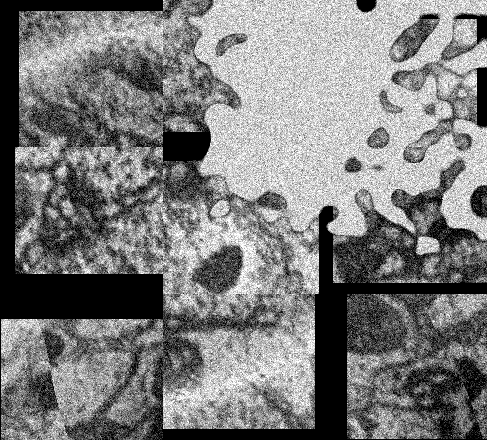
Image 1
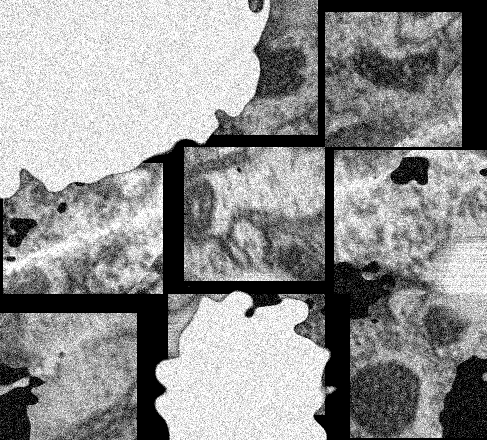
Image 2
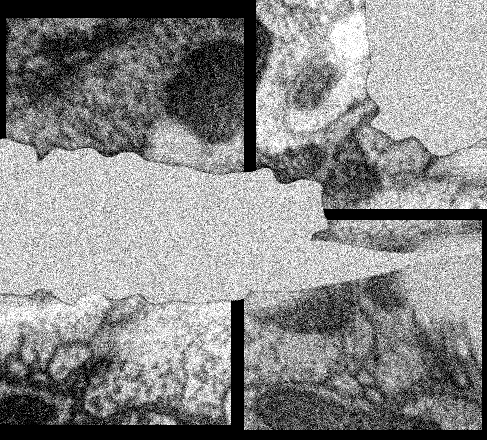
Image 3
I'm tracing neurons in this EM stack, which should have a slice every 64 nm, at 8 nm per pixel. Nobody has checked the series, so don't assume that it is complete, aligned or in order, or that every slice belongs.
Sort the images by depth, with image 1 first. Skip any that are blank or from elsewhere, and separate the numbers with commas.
1, 2, 3

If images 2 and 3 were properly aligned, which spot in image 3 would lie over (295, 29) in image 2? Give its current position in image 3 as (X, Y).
(427, 394)

